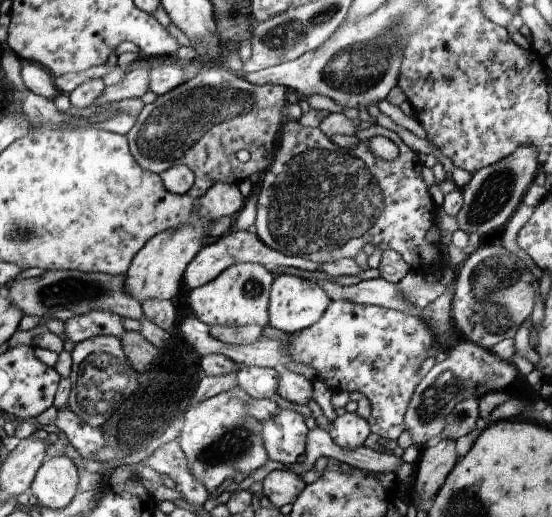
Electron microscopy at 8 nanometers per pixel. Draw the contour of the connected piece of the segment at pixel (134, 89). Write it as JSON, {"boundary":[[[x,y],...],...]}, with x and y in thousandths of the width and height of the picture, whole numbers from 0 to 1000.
{"boundary":[[[245,132],[237,135],[216,162],[192,166],[188,178],[174,191],[170,203],[208,199],[239,188],[255,188],[268,176],[270,133]]]}

